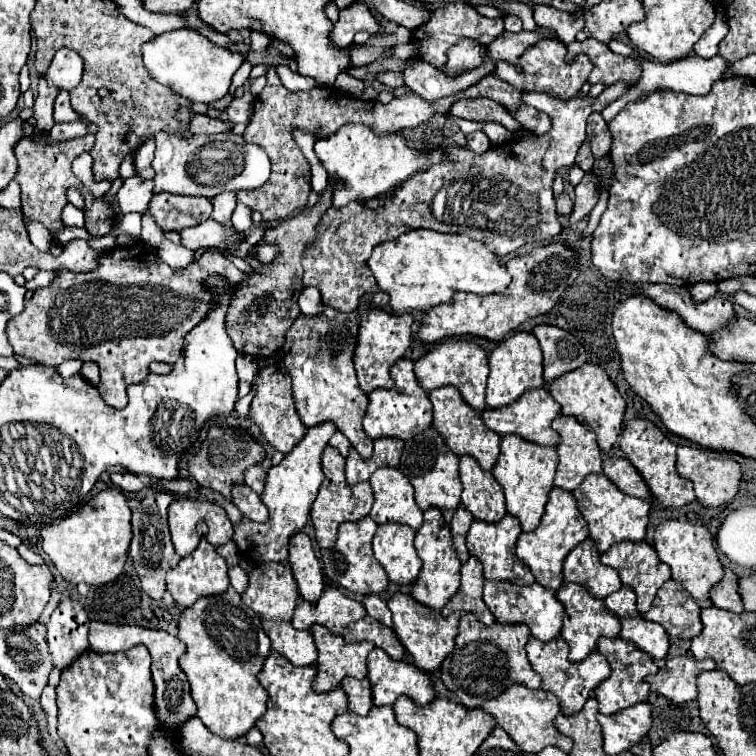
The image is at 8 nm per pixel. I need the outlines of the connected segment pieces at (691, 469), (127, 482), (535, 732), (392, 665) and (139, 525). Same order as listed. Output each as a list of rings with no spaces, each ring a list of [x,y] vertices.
[[[697,444],[693,446],[679,446],[677,448],[677,472],[689,478],[695,486],[695,496],[703,506],[721,506],[731,502],[739,490],[741,482],[741,466],[729,452],[705,450]]]
[[[123,472],[123,474],[111,474],[111,482],[121,488],[123,492],[139,492],[143,488],[143,482],[139,480],[139,476],[131,474],[131,472]]]
[[[521,684],[509,686],[501,696],[487,700],[483,704],[483,710],[497,718],[499,726],[517,742],[517,746],[523,752],[537,754],[537,752],[541,752],[549,744],[559,746],[563,752],[569,752],[571,746],[573,746],[573,740],[569,740],[567,736],[563,736],[555,728],[555,716],[561,712],[557,696],[551,694],[551,692],[547,692],[547,690],[543,690],[543,688],[529,690],[527,686],[521,686]]]
[[[373,648],[373,652],[367,658],[369,664],[369,682],[373,686],[373,704],[375,706],[385,706],[385,704],[393,704],[401,694],[409,696],[415,700],[415,704],[429,704],[435,698],[435,676],[429,672],[423,672],[421,668],[405,662],[405,660],[393,660],[389,656],[385,656],[385,650],[381,648]]]
[[[151,492],[143,498],[141,506],[133,512],[133,540],[129,546],[129,554],[133,558],[133,566],[141,580],[143,592],[153,600],[163,600],[165,594],[165,574],[169,568],[177,566],[181,556],[175,552],[167,528],[167,506],[171,504],[173,496],[169,492]]]

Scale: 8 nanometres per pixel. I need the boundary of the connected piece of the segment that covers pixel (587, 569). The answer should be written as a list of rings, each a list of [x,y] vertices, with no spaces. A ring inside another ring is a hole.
[[[587,538],[581,542],[563,564],[563,582],[577,582],[585,586],[593,596],[607,598],[617,592],[623,584],[617,570],[601,564],[595,542]]]

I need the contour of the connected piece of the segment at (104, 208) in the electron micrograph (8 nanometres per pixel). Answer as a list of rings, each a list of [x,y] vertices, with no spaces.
[[[83,192],[83,198],[85,198],[85,208],[83,208],[85,226],[93,228],[93,236],[97,238],[109,234],[115,224],[115,210],[109,204],[105,204],[101,198],[97,200],[87,192]]]

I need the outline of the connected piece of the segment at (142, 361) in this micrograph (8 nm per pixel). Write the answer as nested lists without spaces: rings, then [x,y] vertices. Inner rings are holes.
[[[141,240],[135,246],[113,248],[101,256],[99,268],[83,274],[59,270],[57,278],[47,288],[35,290],[35,294],[25,300],[25,310],[7,322],[9,344],[15,354],[47,366],[59,366],[69,358],[97,362],[101,368],[99,388],[103,400],[113,408],[123,408],[127,402],[125,388],[145,380],[151,374],[151,362],[175,362],[181,356],[183,336],[205,318],[213,302],[213,296],[205,290],[205,286],[201,286],[201,282],[213,272],[225,274],[235,288],[245,282],[245,274],[237,270],[221,252],[205,252],[197,262],[191,262],[185,270],[181,270],[181,274],[177,274],[177,270],[169,270],[169,266],[161,262],[157,248],[151,248]]]

